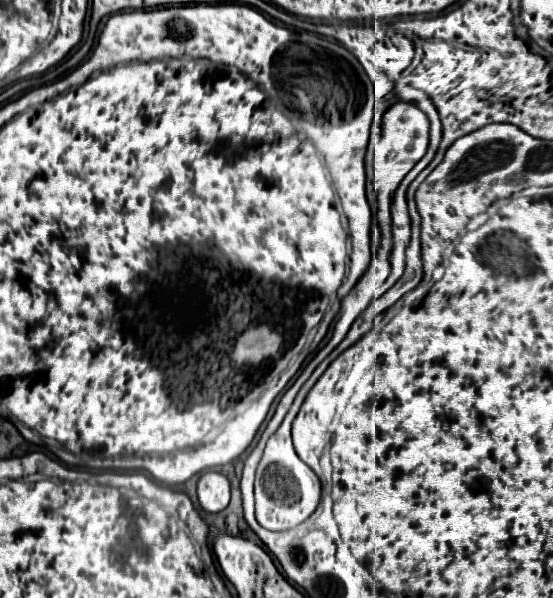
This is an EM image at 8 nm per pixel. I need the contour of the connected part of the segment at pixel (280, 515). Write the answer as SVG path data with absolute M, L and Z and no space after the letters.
M301 396L295 398L283 424L269 438L263 458L259 462L259 468L257 468L255 514L257 514L257 522L267 530L289 530L289 528L299 526L303 520L307 520L315 512L319 498L321 498L321 482L317 474L309 466L303 464L303 460L297 456L291 444L291 422L299 412L301 402L303 402Z

